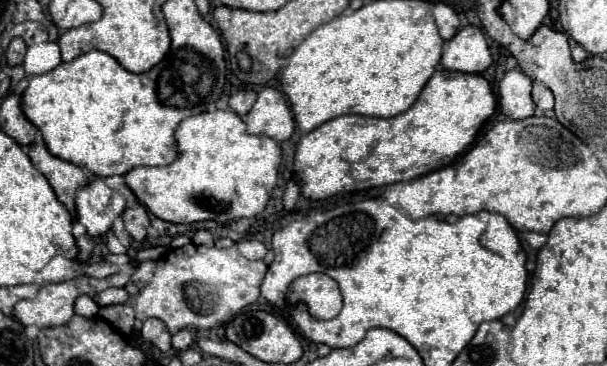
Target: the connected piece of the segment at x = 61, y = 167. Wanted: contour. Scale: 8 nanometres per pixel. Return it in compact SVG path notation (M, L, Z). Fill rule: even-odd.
M44 144L26 146L26 154L30 156L32 164L46 176L46 180L50 182L58 200L66 206L66 210L72 214L72 218L76 218L74 196L82 186L88 184L86 170L82 166L74 166L72 162L52 156Z

